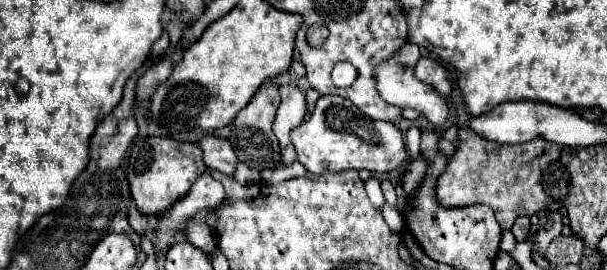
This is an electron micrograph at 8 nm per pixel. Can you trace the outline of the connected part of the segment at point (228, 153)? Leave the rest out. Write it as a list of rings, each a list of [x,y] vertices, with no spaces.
[[[206,134],[206,136],[200,138],[198,144],[204,152],[204,164],[210,170],[218,170],[222,174],[234,174],[238,158],[236,158],[236,152],[234,152],[232,144],[226,138]]]

